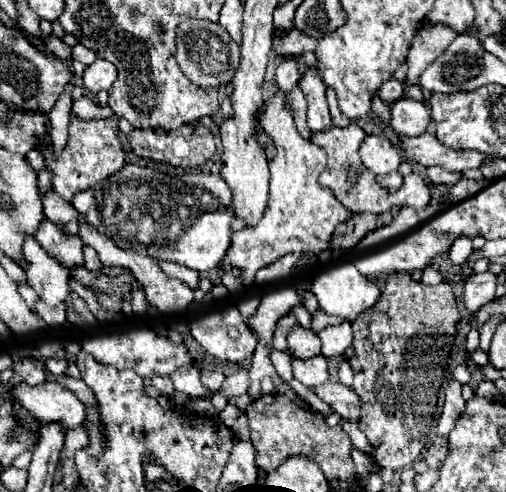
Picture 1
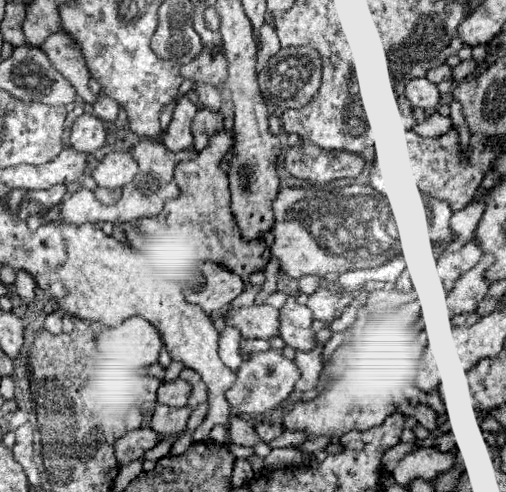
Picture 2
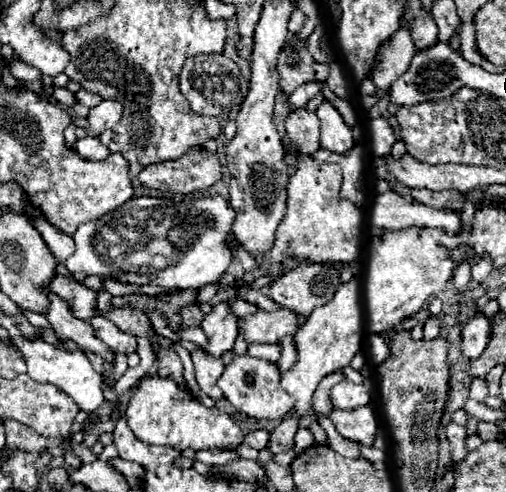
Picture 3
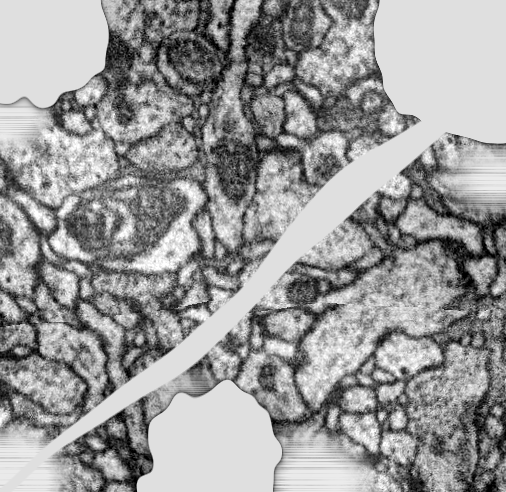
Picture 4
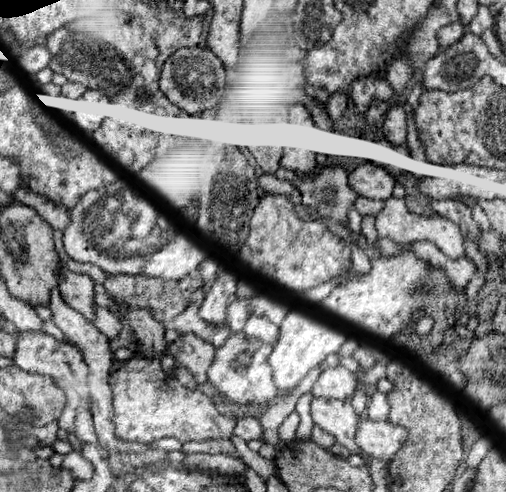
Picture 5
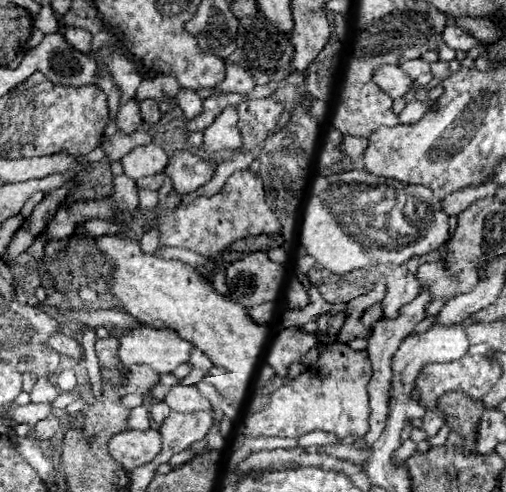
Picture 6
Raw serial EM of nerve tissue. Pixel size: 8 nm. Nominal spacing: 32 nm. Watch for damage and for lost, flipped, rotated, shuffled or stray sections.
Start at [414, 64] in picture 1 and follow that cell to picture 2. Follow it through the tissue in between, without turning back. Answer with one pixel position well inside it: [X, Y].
[64, 55]

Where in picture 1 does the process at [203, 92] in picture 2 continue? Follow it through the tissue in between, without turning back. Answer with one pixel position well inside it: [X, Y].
[288, 76]

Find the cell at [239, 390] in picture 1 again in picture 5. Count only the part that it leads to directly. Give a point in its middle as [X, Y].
[281, 409]

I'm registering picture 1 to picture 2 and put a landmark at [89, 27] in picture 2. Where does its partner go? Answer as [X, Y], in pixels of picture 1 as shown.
[406, 8]

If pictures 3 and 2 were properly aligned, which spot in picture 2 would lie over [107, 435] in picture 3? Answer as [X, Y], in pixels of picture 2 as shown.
[411, 419]

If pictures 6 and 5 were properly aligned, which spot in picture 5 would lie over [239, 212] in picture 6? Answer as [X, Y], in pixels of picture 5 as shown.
[276, 243]

